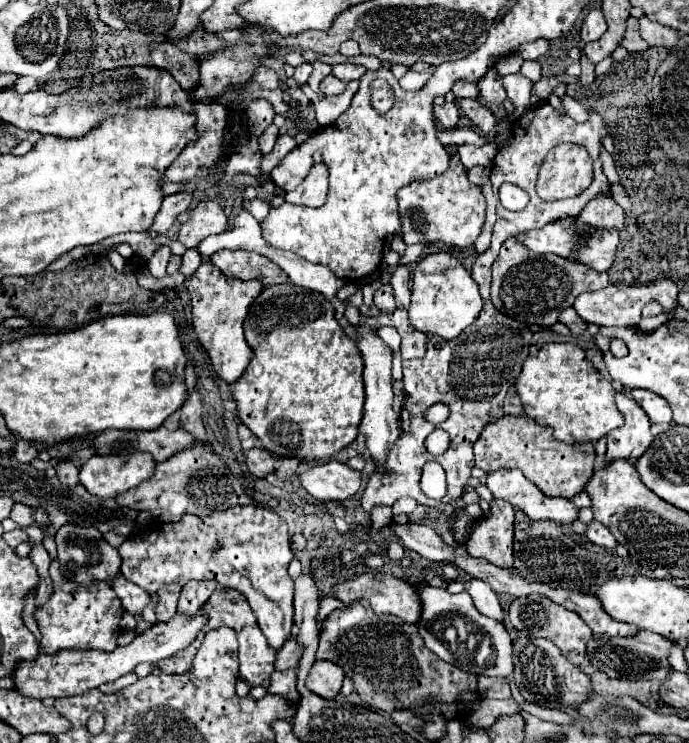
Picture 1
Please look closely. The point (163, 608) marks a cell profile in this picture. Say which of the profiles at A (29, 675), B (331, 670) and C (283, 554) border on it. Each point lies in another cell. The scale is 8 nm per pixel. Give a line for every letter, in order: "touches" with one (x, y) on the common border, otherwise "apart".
A: touches (168, 619)
B: apart
C: touches (170, 583)

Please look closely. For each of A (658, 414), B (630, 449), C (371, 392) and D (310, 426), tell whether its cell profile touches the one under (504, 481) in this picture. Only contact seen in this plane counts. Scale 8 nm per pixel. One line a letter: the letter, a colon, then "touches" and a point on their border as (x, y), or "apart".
A: apart
B: apart
C: apart
D: apart

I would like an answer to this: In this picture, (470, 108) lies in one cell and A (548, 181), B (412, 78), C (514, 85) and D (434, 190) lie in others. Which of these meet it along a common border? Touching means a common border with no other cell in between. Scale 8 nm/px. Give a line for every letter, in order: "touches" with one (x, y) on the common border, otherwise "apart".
A: apart
B: apart
C: apart
D: apart

